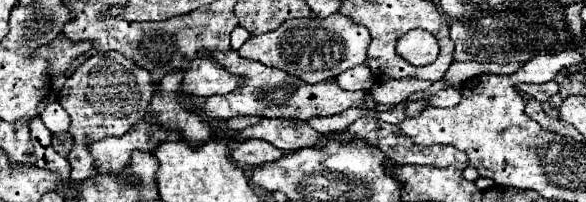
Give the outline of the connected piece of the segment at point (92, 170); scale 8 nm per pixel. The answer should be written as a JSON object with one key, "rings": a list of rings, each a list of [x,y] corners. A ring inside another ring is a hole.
{"rings":[[[117,52],[93,54],[67,76],[57,100],[71,116],[69,134],[73,136],[73,148],[67,160],[71,164],[73,182],[81,182],[97,174],[97,168],[91,160],[91,144],[109,136],[127,134],[139,120],[145,118],[153,90],[155,84],[151,74]]]}

